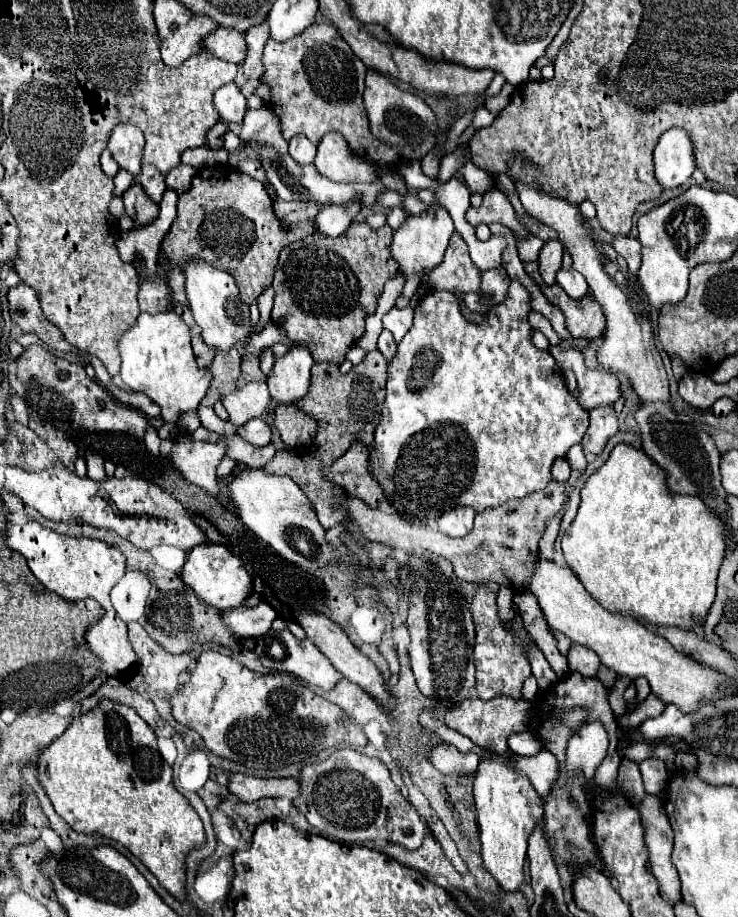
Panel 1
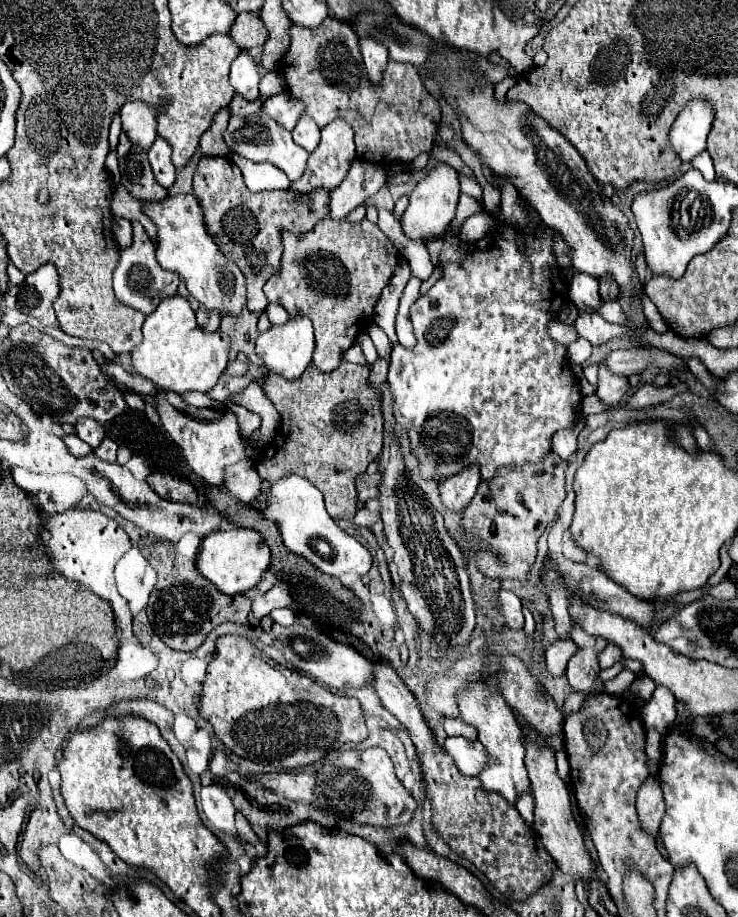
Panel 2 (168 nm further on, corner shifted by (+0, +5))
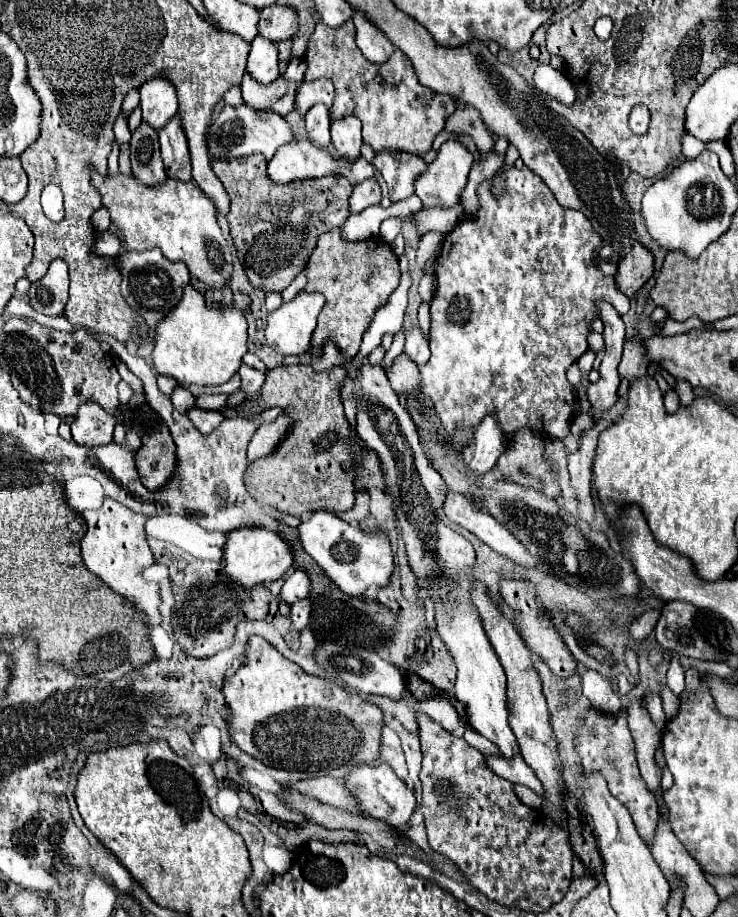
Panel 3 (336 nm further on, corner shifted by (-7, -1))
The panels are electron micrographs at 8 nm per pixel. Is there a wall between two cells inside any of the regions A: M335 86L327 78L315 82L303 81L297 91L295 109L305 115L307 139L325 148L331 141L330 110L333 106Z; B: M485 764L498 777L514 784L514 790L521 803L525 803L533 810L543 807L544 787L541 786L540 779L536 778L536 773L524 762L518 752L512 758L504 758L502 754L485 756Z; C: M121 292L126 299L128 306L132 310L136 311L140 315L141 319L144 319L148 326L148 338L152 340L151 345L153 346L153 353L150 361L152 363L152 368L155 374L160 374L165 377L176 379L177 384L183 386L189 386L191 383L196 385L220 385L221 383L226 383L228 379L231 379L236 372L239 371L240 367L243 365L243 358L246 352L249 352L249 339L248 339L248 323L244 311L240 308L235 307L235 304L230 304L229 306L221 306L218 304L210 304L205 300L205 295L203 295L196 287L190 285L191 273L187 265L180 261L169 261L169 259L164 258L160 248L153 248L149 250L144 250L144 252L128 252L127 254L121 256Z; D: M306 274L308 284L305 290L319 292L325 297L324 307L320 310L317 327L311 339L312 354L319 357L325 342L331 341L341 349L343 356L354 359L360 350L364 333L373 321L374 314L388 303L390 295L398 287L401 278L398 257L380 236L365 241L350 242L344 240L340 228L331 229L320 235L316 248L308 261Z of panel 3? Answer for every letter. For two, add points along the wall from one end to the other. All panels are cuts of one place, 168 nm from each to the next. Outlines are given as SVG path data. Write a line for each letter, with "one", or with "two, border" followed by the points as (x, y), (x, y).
A: two, border (329, 107), (323, 102), (316, 102), (306, 114)
B: two, border (514, 784), (519, 783), (528, 786), (543, 799)
C: two, border (189, 284), (183, 289), (182, 296), (177, 304), (156, 325), (155, 336), (152, 341)
D: one

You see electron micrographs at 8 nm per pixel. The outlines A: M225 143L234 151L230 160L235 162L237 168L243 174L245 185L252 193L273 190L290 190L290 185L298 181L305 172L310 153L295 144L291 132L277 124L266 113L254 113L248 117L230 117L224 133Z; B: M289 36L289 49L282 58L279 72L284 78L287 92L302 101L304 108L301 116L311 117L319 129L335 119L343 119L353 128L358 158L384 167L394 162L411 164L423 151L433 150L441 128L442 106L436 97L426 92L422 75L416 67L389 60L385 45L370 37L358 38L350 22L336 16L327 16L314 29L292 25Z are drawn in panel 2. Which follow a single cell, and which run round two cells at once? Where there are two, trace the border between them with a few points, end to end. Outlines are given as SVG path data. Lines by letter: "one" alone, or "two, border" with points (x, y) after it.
A: two, border (234, 153), (237, 152), (251, 161), (274, 164), (291, 183)
B: two, border (358, 38), (357, 43), (366, 75), (373, 85), (379, 84), (389, 60)

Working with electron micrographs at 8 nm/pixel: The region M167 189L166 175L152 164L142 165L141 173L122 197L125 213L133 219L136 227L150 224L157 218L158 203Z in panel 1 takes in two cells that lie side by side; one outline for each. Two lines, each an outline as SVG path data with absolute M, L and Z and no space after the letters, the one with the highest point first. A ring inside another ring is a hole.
M152 164L142 165L141 173L136 177L145 189L145 193L152 198L153 202L161 203L163 193L167 190L166 175L162 174Z
M136 178L130 188L123 193L122 199L125 213L133 219L136 227L150 224L159 215L158 203L149 198L144 187Z

